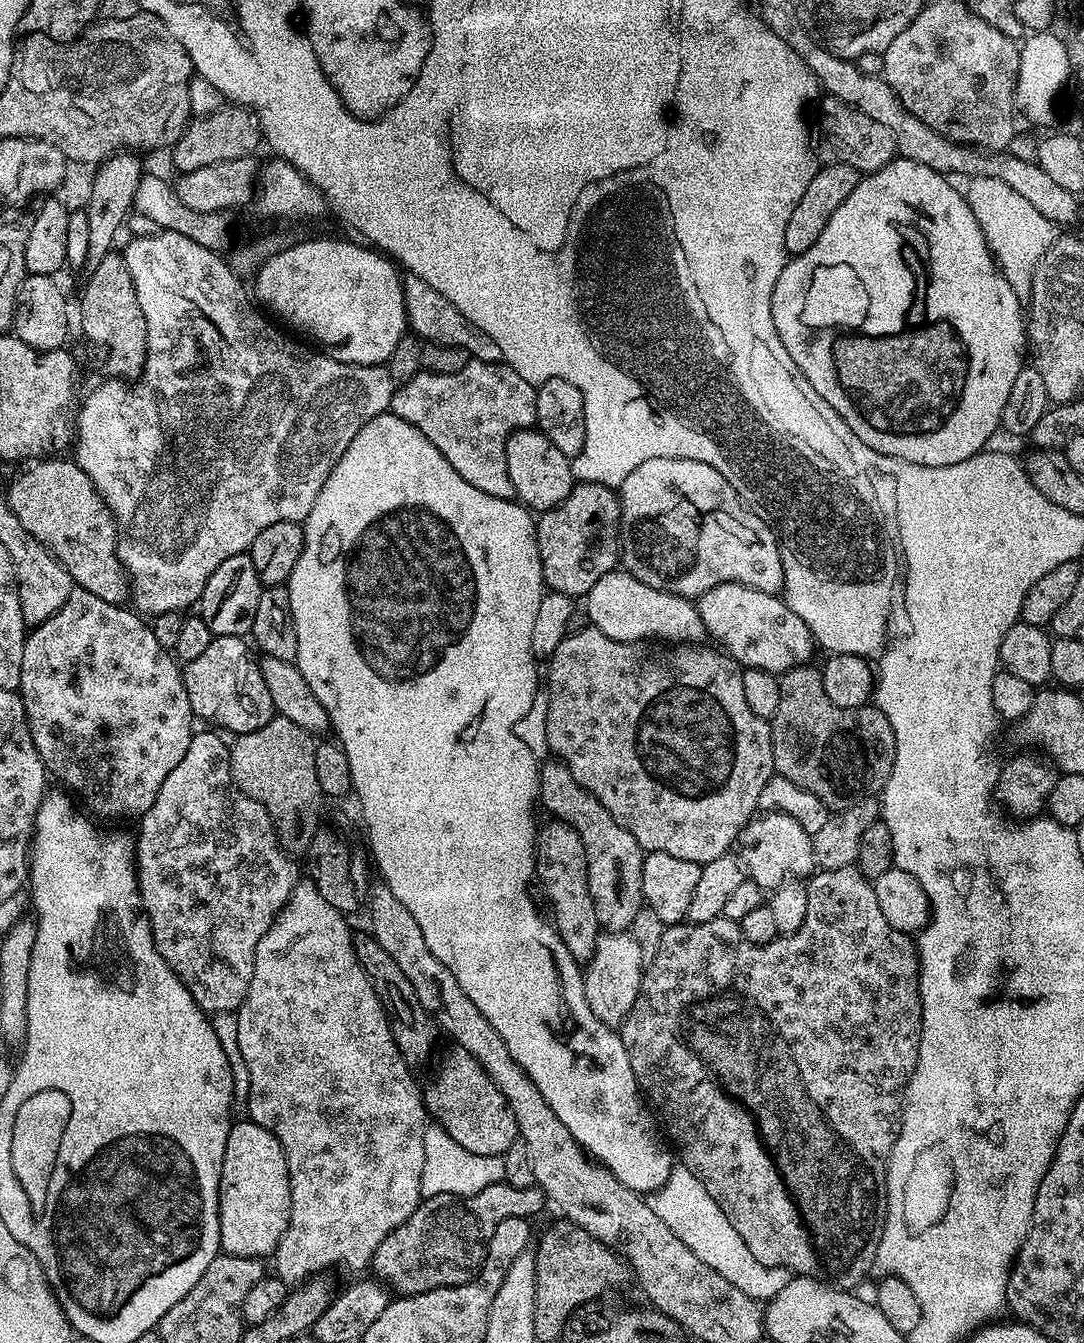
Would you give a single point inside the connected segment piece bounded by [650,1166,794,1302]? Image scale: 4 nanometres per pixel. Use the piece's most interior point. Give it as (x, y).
(683, 1202)

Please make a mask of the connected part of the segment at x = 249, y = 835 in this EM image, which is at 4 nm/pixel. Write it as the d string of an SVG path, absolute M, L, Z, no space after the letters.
M216 730L197 731L193 735L190 746L186 746L186 754L182 762L170 770L166 782L162 782L158 798L154 798L154 806L146 810L139 817L140 832L135 833L136 838L136 881L140 887L140 903L144 905L144 912L152 927L154 946L158 954L162 954L164 961L170 966L170 970L184 983L186 990L194 998L194 1002L201 1010L209 1014L217 1012L236 1012L240 1003L246 998L246 990L250 990L250 978L254 974L254 958L258 950L258 942L270 930L276 915L286 906L292 892L301 879L302 872L296 869L296 864L291 855L285 852L280 845L280 839L276 837L276 827L270 818L270 814L254 798L242 794L230 774L230 758L228 757L229 745L224 744L225 737Z

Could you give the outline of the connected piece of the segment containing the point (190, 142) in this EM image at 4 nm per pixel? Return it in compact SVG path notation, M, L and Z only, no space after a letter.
M225 106L214 114L195 117L184 129L184 133L178 138L178 142L172 145L170 155L172 164L177 168L177 173L183 174L190 170L202 170L202 166L214 166L214 162L230 162L230 158L246 158L255 153L256 147L261 147L260 123L256 113L247 106Z

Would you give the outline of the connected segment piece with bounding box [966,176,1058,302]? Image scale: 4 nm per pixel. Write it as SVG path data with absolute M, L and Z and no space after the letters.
M973 176L967 181L966 199L970 210L974 210L974 218L978 218L978 226L982 226L982 232L988 242L988 248L992 251L992 257L1000 266L1000 272L1010 282L1014 294L1021 302L1027 302L1032 298L1032 279L1038 262L1050 250L1058 235L1057 229L1018 190L1010 190L1006 182L998 178L986 178L985 176Z

